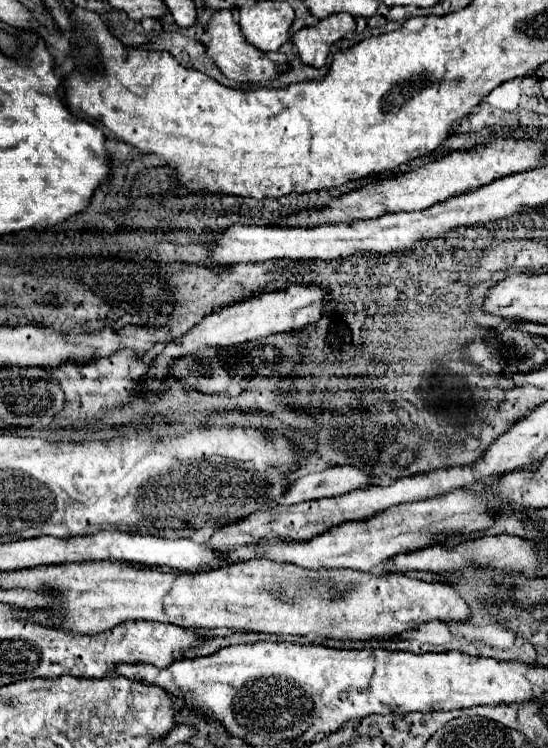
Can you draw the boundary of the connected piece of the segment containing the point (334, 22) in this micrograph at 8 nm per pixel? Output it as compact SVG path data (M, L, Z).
M348 13L328 15L320 19L312 27L304 27L294 33L292 43L298 49L298 55L302 63L310 67L322 67L326 63L330 47L342 39L348 31L356 29L356 21Z

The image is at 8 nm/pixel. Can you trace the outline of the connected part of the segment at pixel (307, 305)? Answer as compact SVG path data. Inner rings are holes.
M290 285L286 289L254 295L250 299L244 299L242 303L218 309L218 311L210 313L206 319L202 319L202 323L198 327L194 327L180 339L166 345L166 349L156 357L156 363L148 375L152 379L152 383L142 387L142 391L156 393L156 391L166 389L162 383L158 383L158 379L168 377L168 367L172 365L174 359L178 359L182 355L192 355L204 347L230 347L230 345L238 345L238 343L246 343L246 341L256 341L256 339L262 339L262 337L274 335L274 333L296 331L310 323L316 323L324 315L324 309L330 299L332 299L330 291L326 291L320 285Z

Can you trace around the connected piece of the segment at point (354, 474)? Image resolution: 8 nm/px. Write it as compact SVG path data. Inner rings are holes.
M334 465L320 473L310 473L296 479L280 503L292 505L308 499L338 497L352 493L354 489L366 489L370 485L372 477L364 469L352 465Z

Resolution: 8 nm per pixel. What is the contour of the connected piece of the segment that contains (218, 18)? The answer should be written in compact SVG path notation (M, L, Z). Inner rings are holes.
M228 9L214 11L212 19L206 25L206 33L210 37L210 41L206 43L206 55L228 79L234 79L238 83L260 83L260 81L270 81L278 75L276 63L266 59L264 53L258 51L256 47L250 47L246 43L246 39L242 37L240 25L234 21L232 11Z

